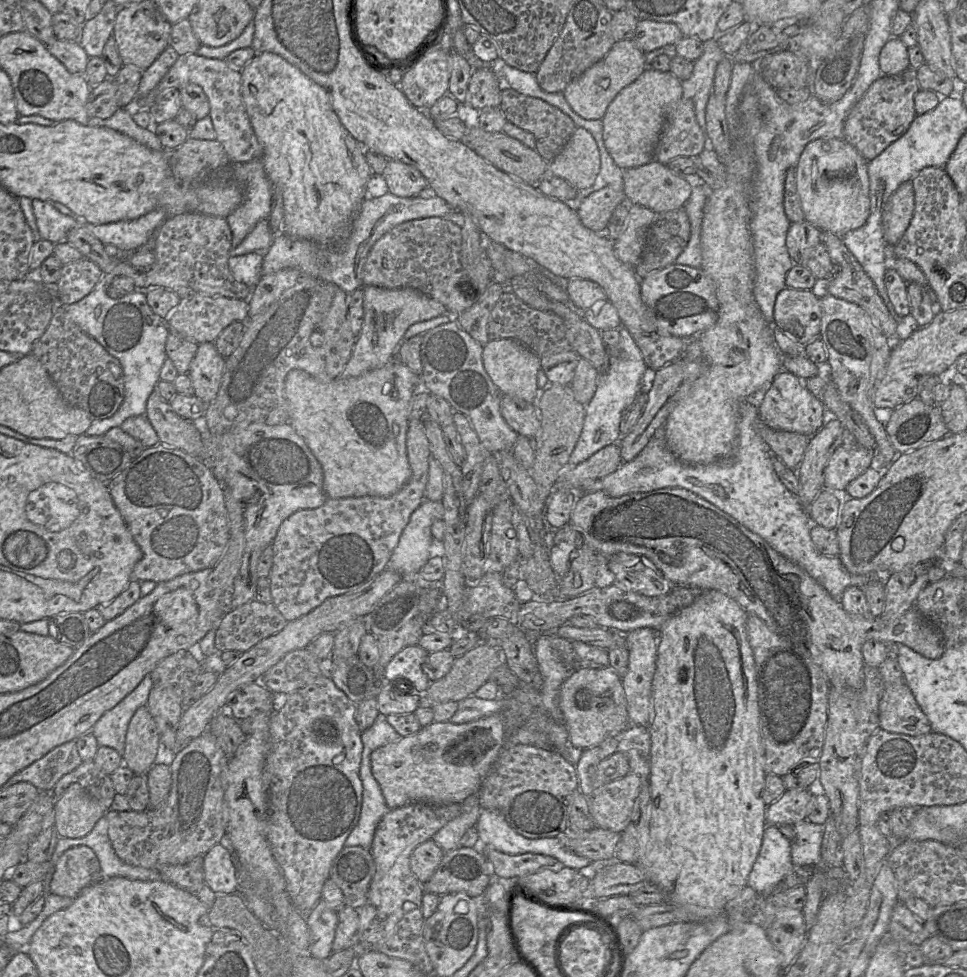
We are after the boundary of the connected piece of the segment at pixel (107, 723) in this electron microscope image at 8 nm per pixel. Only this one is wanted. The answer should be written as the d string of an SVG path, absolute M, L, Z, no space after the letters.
M148 674L121 702L102 715L91 729L99 746L114 748L123 756L130 720L138 708L147 705L152 687L153 681Z

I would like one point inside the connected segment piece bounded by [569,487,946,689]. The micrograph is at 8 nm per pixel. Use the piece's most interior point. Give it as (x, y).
(693, 543)

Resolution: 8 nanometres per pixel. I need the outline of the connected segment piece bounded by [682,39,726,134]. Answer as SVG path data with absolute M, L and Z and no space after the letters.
M716 39L704 42L704 52L694 62L691 77L682 81L683 97L693 102L697 122L705 134L706 105L712 93L717 65L724 56L726 55L719 48Z

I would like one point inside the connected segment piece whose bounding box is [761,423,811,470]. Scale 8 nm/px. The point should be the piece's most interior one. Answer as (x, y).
(789, 446)

